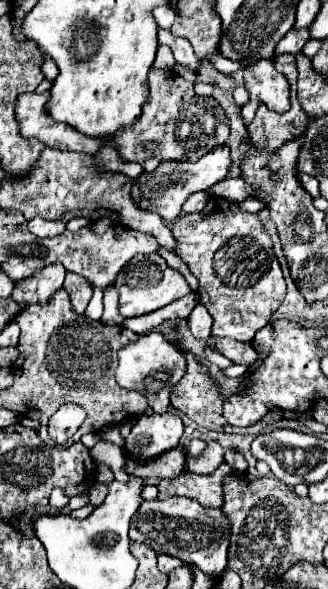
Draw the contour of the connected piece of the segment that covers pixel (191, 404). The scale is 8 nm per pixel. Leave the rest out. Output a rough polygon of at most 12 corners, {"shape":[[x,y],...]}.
{"shape":[[182,351],[187,368],[170,404],[198,426],[258,435],[281,420],[274,410],[258,426],[236,428],[222,416],[220,390],[206,366]]}

